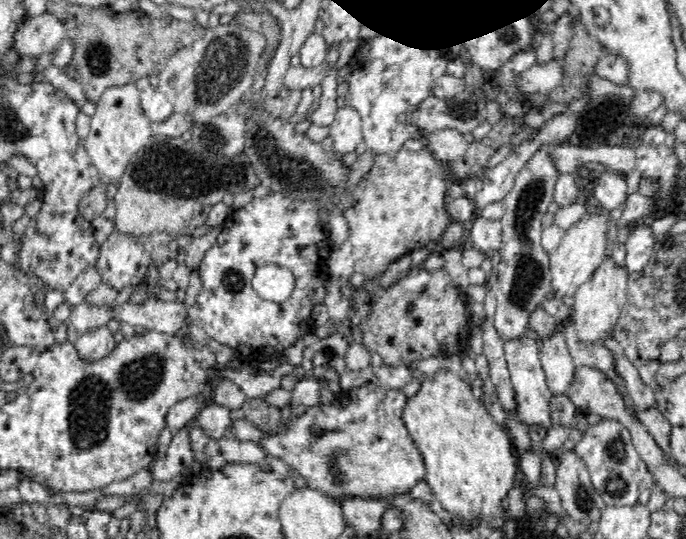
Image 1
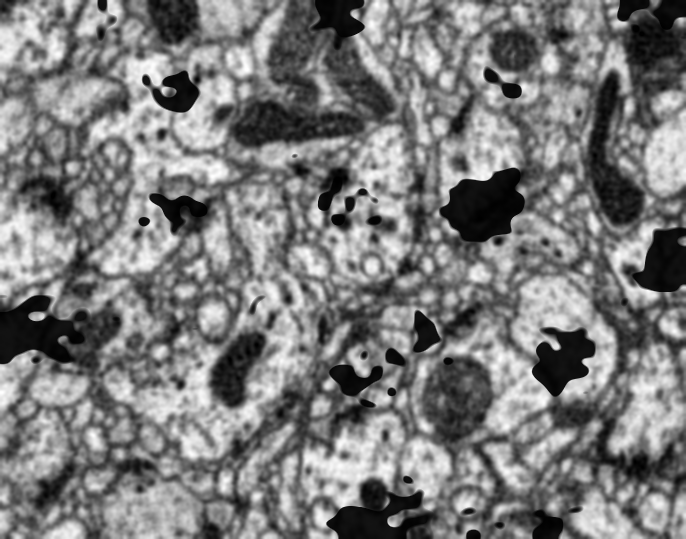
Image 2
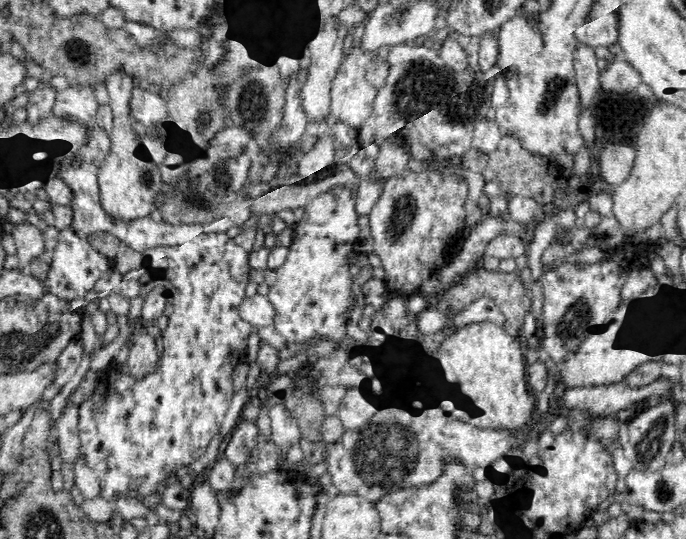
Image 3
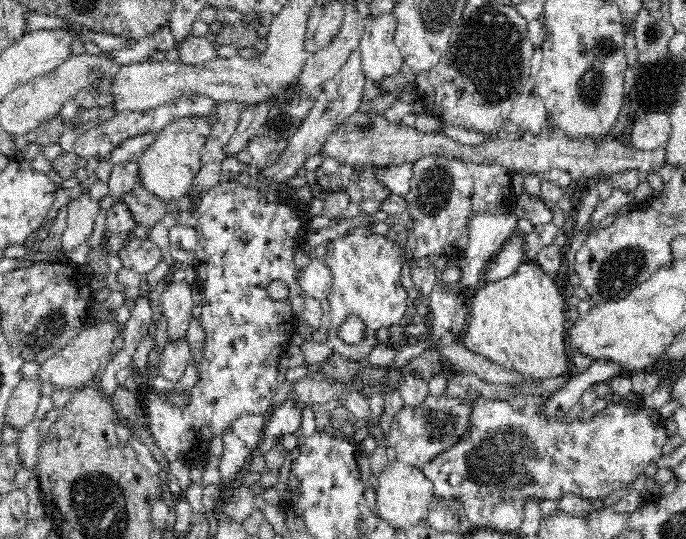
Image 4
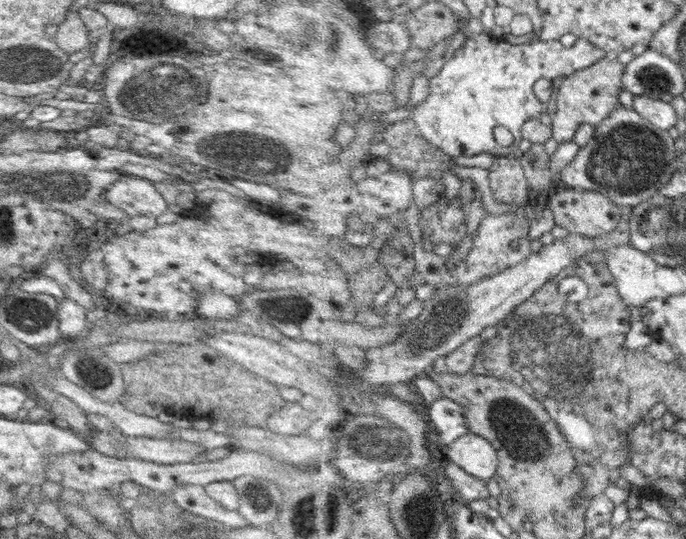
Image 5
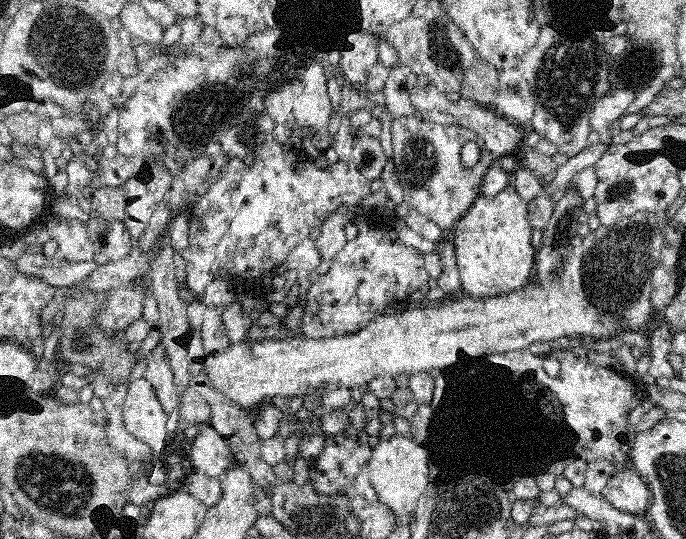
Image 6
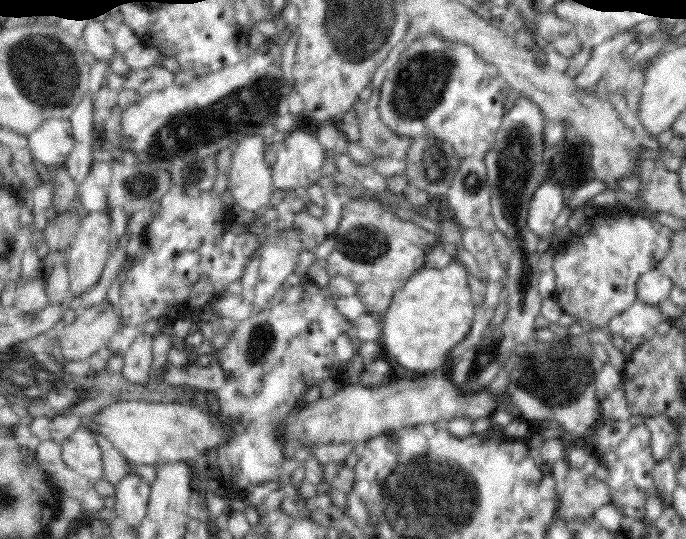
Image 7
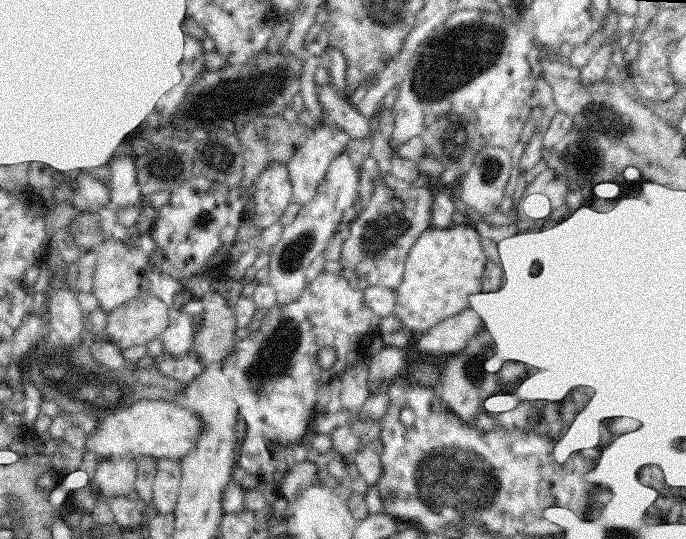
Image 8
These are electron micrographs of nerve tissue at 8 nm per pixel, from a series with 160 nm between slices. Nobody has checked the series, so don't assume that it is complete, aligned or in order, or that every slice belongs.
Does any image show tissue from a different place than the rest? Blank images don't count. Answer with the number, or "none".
5

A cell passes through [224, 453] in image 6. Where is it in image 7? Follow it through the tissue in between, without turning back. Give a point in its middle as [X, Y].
[133, 494]

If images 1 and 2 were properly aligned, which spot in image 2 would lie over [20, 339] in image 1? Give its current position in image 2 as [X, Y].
[137, 323]

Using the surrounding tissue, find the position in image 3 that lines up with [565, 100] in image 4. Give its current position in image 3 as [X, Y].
[526, 131]

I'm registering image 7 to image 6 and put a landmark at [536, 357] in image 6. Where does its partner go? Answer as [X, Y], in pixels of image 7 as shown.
[459, 438]

